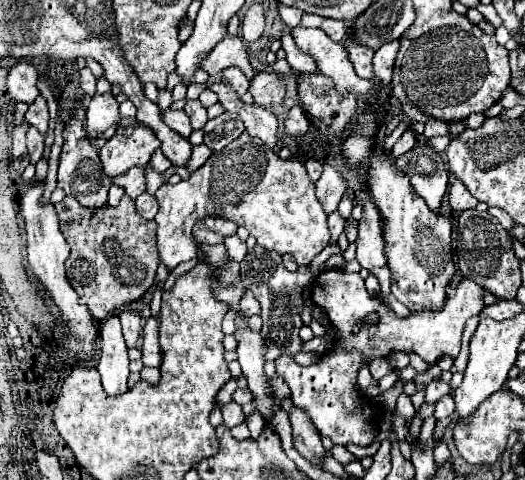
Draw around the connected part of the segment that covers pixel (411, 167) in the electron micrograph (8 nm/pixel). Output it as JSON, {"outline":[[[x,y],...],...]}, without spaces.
{"outline":[[[416,144],[414,150],[396,160],[396,168],[410,176],[414,190],[426,200],[430,210],[438,212],[448,188],[448,170],[442,154],[426,144]]]}

